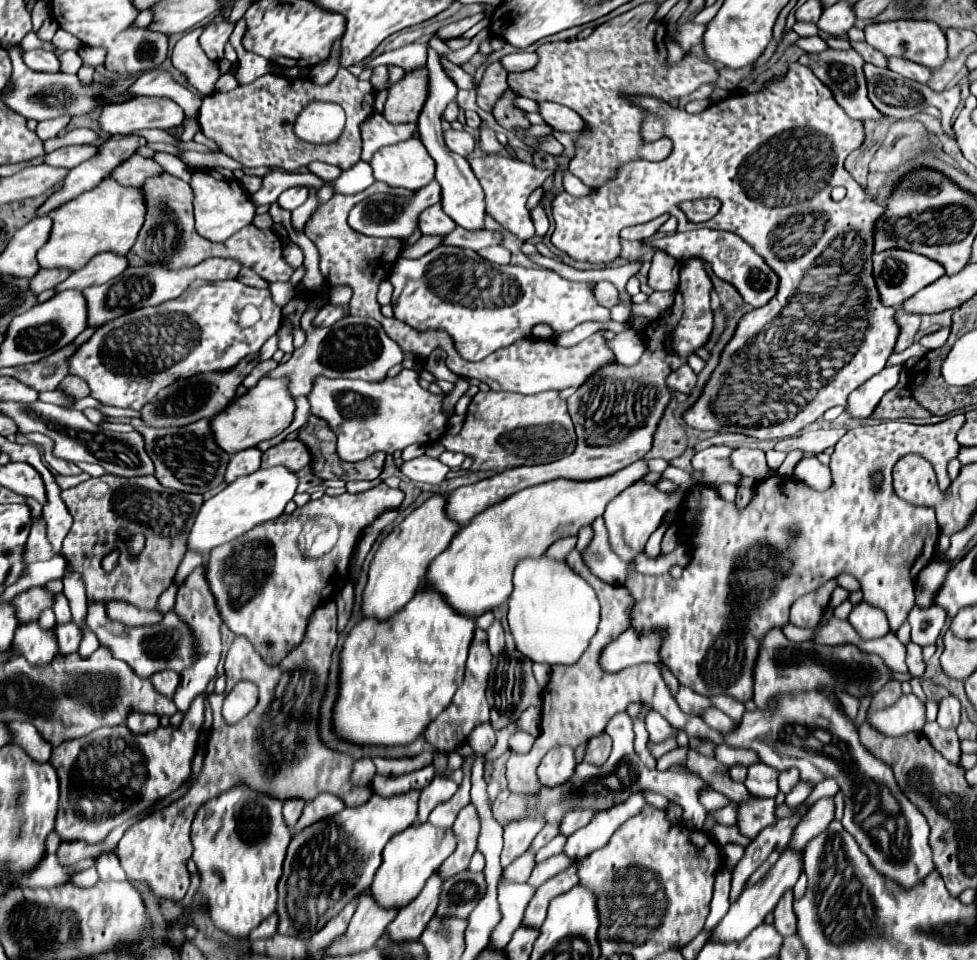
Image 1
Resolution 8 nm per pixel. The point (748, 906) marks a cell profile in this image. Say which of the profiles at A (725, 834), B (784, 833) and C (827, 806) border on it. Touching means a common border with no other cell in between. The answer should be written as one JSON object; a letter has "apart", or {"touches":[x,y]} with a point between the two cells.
{"A":"apart","B":{"touches":[739,895]},"C":{"touches":[792,850]}}

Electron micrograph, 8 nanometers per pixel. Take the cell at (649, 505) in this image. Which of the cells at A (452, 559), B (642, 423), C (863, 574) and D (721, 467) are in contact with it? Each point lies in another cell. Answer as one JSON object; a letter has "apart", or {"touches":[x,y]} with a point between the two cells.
{"A":{"touches":[619,493]},"B":"apart","C":{"touches":[680,503]},"D":"apart"}

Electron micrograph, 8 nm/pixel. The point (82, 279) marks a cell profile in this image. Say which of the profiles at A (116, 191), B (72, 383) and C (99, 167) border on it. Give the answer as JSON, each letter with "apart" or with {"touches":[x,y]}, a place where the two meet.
{"A":{"touches":[96,256]},"B":"apart","C":"apart"}

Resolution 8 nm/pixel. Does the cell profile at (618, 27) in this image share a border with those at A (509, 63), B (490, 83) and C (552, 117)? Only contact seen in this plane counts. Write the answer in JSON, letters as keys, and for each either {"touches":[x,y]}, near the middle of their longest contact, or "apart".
{"A":{"touches":[529,68]},"B":{"touches":[506,80]},"C":{"touches":[567,107]}}

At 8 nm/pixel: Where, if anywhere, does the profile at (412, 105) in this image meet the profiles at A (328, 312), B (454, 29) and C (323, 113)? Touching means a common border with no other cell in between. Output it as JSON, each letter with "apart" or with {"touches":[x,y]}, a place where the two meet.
{"A":"apart","B":"apart","C":"apart"}

